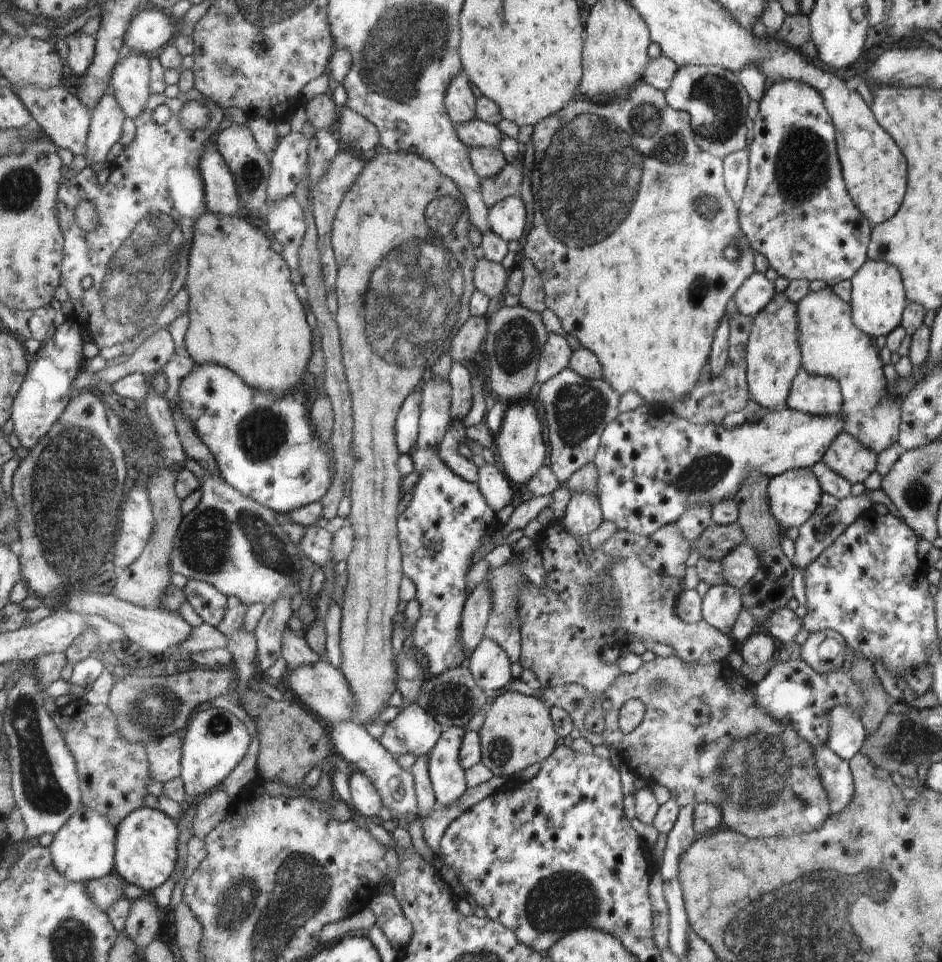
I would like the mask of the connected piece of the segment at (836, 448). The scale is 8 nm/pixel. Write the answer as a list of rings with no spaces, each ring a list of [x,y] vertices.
[[[842,433],[829,446],[821,461],[851,485],[864,482],[876,468],[876,452],[850,433]]]

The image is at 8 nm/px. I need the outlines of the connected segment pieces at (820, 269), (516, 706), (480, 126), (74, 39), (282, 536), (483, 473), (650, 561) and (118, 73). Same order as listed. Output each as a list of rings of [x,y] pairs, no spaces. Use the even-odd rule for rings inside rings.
[[[792,79],[773,83],[768,90],[765,90],[764,96],[758,102],[759,111],[753,118],[754,127],[749,134],[751,144],[747,150],[749,152],[748,160],[750,162],[750,172],[747,178],[748,184],[746,184],[742,200],[737,206],[738,222],[741,223],[741,229],[747,243],[756,254],[762,254],[762,256],[768,258],[769,266],[774,268],[779,276],[783,276],[789,281],[798,279],[808,280],[809,282],[821,280],[827,286],[833,287],[838,282],[851,280],[869,259],[868,252],[870,238],[872,237],[872,224],[866,218],[863,218],[862,213],[856,208],[854,202],[852,202],[851,196],[848,196],[840,159],[837,155],[834,125],[832,124],[830,114],[824,108],[822,96],[809,84]]]
[[[517,691],[499,692],[488,705],[484,724],[479,731],[481,763],[492,771],[493,776],[509,777],[530,765],[548,760],[556,749],[558,737],[554,732],[550,710],[538,697]]]
[[[473,120],[466,124],[457,124],[458,138],[468,147],[474,148],[499,148],[504,134],[497,125]]]
[[[77,31],[65,39],[69,46],[69,66],[73,75],[82,78],[94,64],[97,52],[97,36]]]
[[[205,468],[203,479],[204,496],[200,506],[192,514],[185,516],[180,532],[176,538],[176,546],[172,554],[172,570],[183,574],[188,580],[202,580],[216,585],[218,590],[230,596],[238,596],[246,606],[264,602],[270,606],[282,594],[295,595],[300,591],[302,578],[302,560],[300,550],[294,546],[284,528],[276,522],[274,512],[252,498],[240,494],[223,476],[210,472]]]
[[[485,463],[478,469],[477,485],[485,495],[486,502],[489,502],[494,510],[499,511],[510,505],[514,490],[508,482],[508,478],[496,468],[495,464]]]
[[[676,522],[661,526],[649,540],[649,545],[642,550],[642,564],[658,574],[682,579],[684,564],[690,556],[690,542],[678,530]]]
[[[132,52],[114,68],[112,93],[121,102],[127,116],[140,118],[152,98],[151,56]]]

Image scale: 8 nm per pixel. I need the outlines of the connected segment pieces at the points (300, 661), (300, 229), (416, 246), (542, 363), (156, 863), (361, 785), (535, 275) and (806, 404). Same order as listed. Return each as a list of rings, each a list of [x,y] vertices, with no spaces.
[[[290,627],[282,635],[281,657],[287,662],[288,671],[300,666],[314,666],[319,661],[318,654],[310,649],[304,637],[294,634]]]
[[[288,194],[280,202],[272,202],[262,215],[268,223],[272,236],[282,246],[282,258],[290,264],[290,270],[298,268],[298,252],[301,250],[308,225],[305,212],[294,194]]]
[[[382,149],[381,153],[377,154],[373,159],[370,159],[369,162],[366,161],[366,167],[362,170],[361,174],[358,174],[357,182],[345,195],[344,201],[341,203],[334,218],[333,230],[330,236],[334,256],[338,265],[337,280],[335,281],[335,294],[338,302],[336,322],[341,337],[341,352],[344,355],[346,382],[352,401],[352,454],[354,456],[354,466],[352,466],[350,482],[352,485],[349,495],[351,511],[346,522],[354,530],[355,541],[352,552],[350,552],[350,556],[347,558],[348,579],[344,588],[344,603],[342,604],[343,618],[341,620],[340,634],[342,664],[340,664],[340,670],[345,675],[350,690],[354,692],[354,721],[360,725],[374,720],[376,716],[380,716],[380,712],[388,704],[392,692],[396,690],[394,688],[394,678],[397,678],[397,676],[394,674],[396,672],[396,666],[394,666],[394,654],[392,654],[392,630],[394,630],[394,616],[398,614],[398,604],[400,604],[400,600],[398,600],[398,586],[400,586],[400,580],[402,580],[401,541],[398,538],[398,530],[396,530],[400,490],[402,490],[402,474],[400,474],[398,462],[396,462],[400,458],[400,452],[396,448],[396,434],[394,434],[396,418],[408,394],[413,389],[418,388],[424,370],[432,370],[432,366],[438,362],[438,358],[441,358],[444,354],[450,354],[450,346],[452,346],[454,335],[458,334],[460,326],[470,317],[470,298],[476,289],[473,281],[473,268],[476,266],[477,259],[474,255],[475,247],[468,239],[471,222],[469,212],[463,209],[462,206],[464,200],[465,198],[462,196],[462,191],[458,188],[457,183],[453,179],[443,175],[433,165],[433,162],[420,158],[420,156],[411,151],[396,153]]]
[[[552,332],[548,333],[546,344],[542,349],[540,360],[538,360],[536,380],[540,384],[544,384],[555,374],[568,367],[570,354],[572,354],[572,350],[568,346],[566,337],[552,334]]]
[[[144,807],[128,815],[118,827],[116,871],[130,884],[156,890],[166,884],[178,864],[180,848],[179,821],[163,810]]]
[[[352,769],[348,784],[354,810],[365,818],[378,821],[378,813],[383,807],[382,799],[372,781],[364,773]]]
[[[526,257],[522,260],[520,269],[524,275],[524,282],[522,282],[518,296],[519,304],[540,315],[547,306],[545,305],[545,294],[539,270]]]
[[[800,370],[794,394],[790,394],[790,402],[786,404],[812,416],[836,416],[844,408],[844,395],[837,379]]]

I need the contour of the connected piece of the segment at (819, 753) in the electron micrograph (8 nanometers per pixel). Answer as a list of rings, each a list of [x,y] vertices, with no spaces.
[[[827,746],[814,747],[815,767],[829,795],[830,813],[840,814],[854,797],[853,773],[849,762]]]

